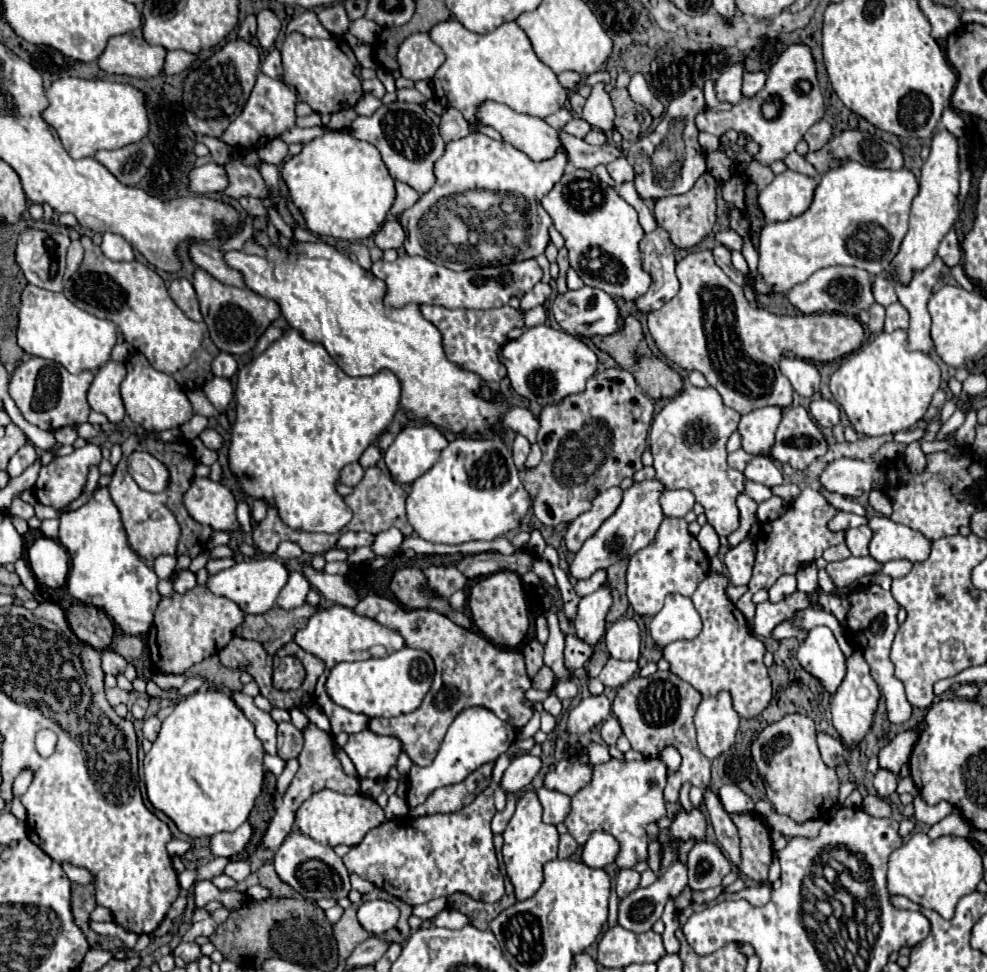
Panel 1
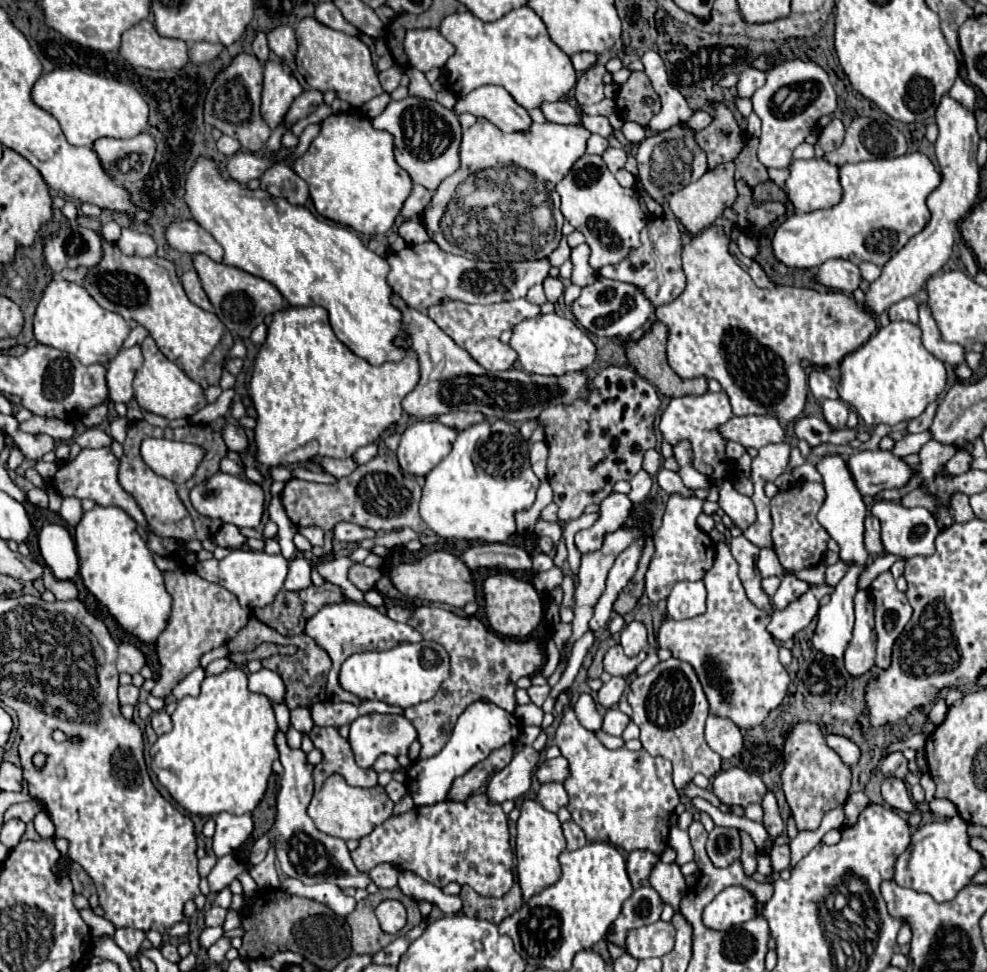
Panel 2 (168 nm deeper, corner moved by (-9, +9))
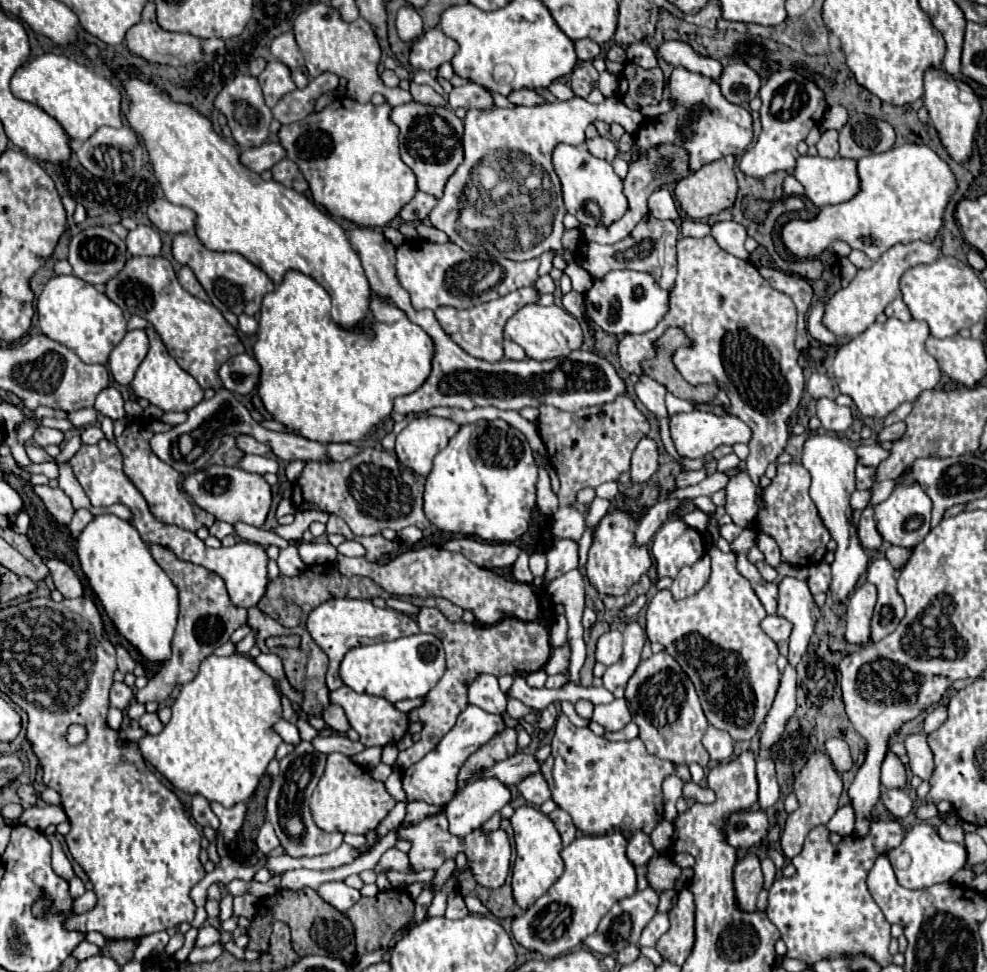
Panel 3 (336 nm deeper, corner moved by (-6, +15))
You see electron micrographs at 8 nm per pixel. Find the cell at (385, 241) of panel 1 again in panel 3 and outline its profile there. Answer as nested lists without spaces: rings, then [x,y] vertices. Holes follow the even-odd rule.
[[[418,223],[416,225],[416,233],[418,233],[418,239],[422,239],[422,241],[436,241],[436,243],[446,243],[448,241],[446,233],[442,233],[436,227],[424,225],[424,223]]]

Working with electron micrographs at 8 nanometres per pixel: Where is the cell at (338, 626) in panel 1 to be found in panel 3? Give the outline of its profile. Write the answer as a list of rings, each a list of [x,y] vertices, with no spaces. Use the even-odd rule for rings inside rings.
[[[330,599],[330,601],[318,605],[308,615],[306,629],[330,659],[330,667],[326,673],[326,685],[330,691],[336,691],[344,685],[340,675],[338,675],[338,667],[340,667],[340,661],[348,649],[357,647],[362,643],[391,641],[398,639],[398,637],[420,633],[414,617],[404,615],[400,611],[394,611],[394,609],[378,609],[370,601],[364,601],[364,599]]]

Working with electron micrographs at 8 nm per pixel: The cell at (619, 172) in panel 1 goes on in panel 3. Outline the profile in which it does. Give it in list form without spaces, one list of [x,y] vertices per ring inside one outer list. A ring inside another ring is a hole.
[[[598,137],[598,139],[592,139],[592,141],[586,141],[588,145],[588,151],[598,157],[598,159],[606,159],[608,163],[614,161],[614,157],[620,153],[618,147],[614,145],[614,141],[606,139],[606,137]]]

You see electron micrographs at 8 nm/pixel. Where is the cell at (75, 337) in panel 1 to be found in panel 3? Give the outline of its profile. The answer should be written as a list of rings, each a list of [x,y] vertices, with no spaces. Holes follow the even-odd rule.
[[[76,275],[52,277],[36,303],[40,331],[56,343],[72,349],[84,363],[106,363],[110,351],[126,335],[126,321],[122,309],[114,305],[94,285]]]

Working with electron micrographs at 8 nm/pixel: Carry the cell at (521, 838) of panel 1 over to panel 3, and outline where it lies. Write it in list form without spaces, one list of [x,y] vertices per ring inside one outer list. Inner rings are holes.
[[[532,805],[518,807],[510,821],[514,827],[514,843],[516,843],[516,853],[518,853],[512,870],[513,896],[516,903],[522,909],[526,909],[538,897],[542,897],[550,889],[550,885],[562,875],[564,871],[564,863],[560,859],[562,839],[552,819],[546,813],[542,813],[538,807],[532,807]]]

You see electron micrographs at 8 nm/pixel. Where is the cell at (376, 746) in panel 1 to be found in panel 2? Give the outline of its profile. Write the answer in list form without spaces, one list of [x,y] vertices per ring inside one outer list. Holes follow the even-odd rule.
[[[369,713],[351,723],[349,743],[359,767],[371,767],[381,753],[405,755],[417,739],[415,727],[403,715]]]

